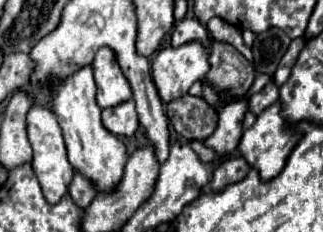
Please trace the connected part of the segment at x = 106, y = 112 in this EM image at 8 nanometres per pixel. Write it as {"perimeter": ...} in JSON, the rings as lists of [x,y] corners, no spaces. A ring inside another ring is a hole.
{"perimeter":[[[133,101],[121,103],[119,107],[103,109],[101,117],[103,117],[103,127],[107,127],[107,131],[111,131],[113,135],[131,137],[139,127],[139,119],[137,119]]]}

